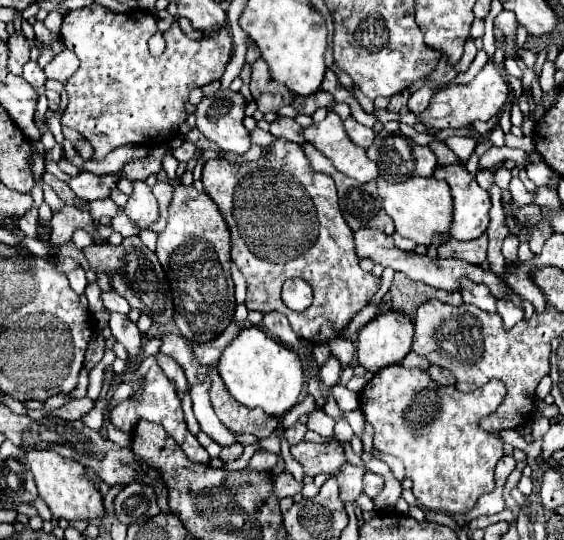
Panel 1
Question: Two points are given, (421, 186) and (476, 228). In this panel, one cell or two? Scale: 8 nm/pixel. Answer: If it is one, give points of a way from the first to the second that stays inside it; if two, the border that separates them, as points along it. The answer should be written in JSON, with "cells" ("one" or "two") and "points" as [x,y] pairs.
{"cells":"two","points":[[433,176],[436,179],[439,179],[440,181],[445,181],[449,185],[450,193],[452,194],[452,220],[447,234]]}

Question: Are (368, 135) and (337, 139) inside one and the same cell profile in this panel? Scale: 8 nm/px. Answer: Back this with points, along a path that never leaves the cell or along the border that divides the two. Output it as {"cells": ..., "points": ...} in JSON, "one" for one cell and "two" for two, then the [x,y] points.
{"cells":"two","points":[[343,121],[346,133],[348,134],[348,137],[352,140],[352,143],[355,143],[356,145],[358,145],[358,147],[363,147],[367,150]]}

